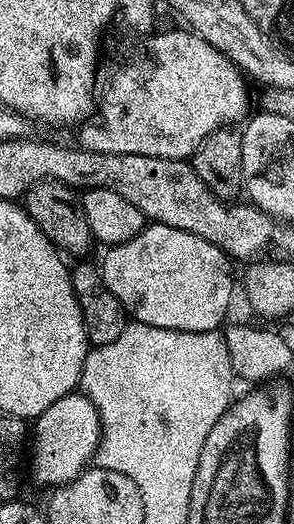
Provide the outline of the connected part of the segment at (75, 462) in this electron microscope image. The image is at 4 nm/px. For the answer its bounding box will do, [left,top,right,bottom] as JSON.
[31,391,101,490]

